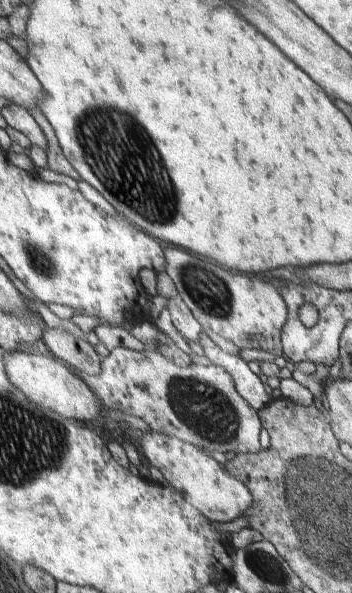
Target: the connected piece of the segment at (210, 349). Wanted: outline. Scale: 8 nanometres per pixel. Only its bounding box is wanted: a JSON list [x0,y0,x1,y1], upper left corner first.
[198,332,270,411]

